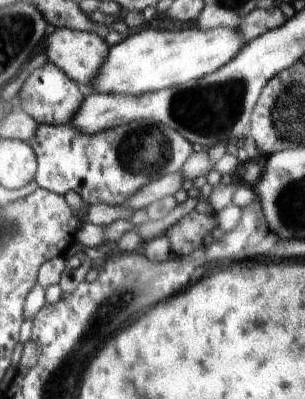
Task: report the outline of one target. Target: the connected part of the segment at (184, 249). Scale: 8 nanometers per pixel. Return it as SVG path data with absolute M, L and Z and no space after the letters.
M190 211L167 231L172 255L186 256L203 245L202 239L216 227L214 214L206 215Z

